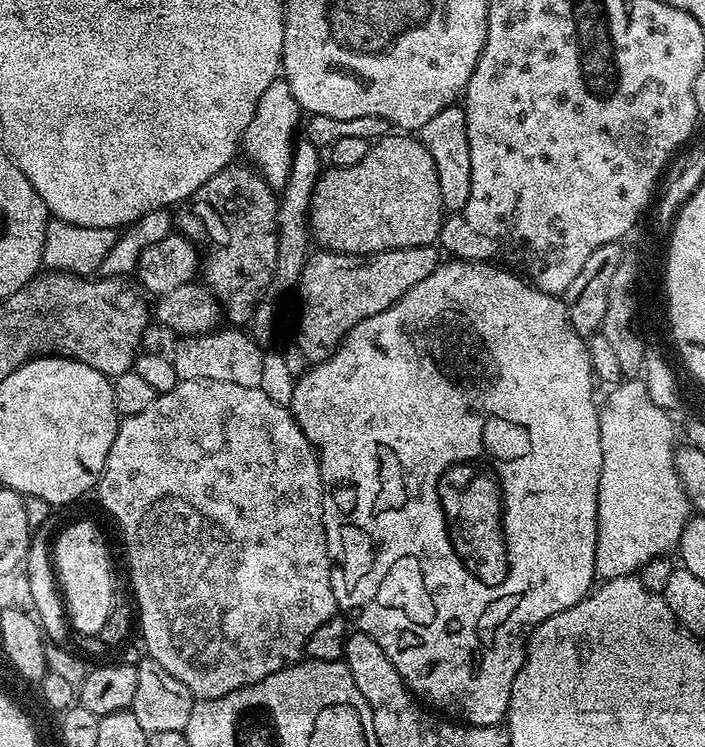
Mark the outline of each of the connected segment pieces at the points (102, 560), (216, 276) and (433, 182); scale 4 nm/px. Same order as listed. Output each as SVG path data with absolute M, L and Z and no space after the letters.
M88 520L68 524L54 540L54 575L68 611L68 623L73 633L95 637L106 623L112 604L112 556L104 536Z
M233 162L228 167L222 169L218 174L214 174L214 178L210 178L210 182L206 182L202 186L198 186L198 190L194 190L194 194L189 200L184 201L179 205L177 216L174 216L174 224L178 227L179 235L187 236L189 240L195 242L197 245L203 246L206 249L206 255L202 260L202 276L205 276L207 287L211 288L216 293L220 302L222 303L223 311L226 313L233 325L244 326L244 323L251 321L255 317L256 309L260 307L262 301L265 299L264 291L267 293L272 287L272 279L276 274L276 263L278 262L278 238L276 237L276 206L278 203L277 193L272 189L264 177L256 171L255 167L249 166L247 163Z
M389 134L379 137L369 147L366 158L362 158L362 162L358 162L354 166L346 166L345 168L329 167L327 170L321 171L319 178L316 180L316 189L312 195L312 205L308 211L308 226L310 236L313 241L316 240L321 249L330 252L341 252L342 254L354 254L355 256L365 256L371 252L389 252L390 250L398 250L399 248L417 248L418 246L426 246L427 244L435 245L440 235L440 225L446 219L444 211L444 203L442 202L442 194L438 190L438 170L434 170L434 158L430 158L430 150L426 150L424 143L412 134Z

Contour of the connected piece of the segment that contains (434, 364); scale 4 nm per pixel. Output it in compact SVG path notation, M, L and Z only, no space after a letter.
M445 259L430 274L430 278L422 278L418 286L414 286L398 302L394 302L382 314L374 314L354 330L346 334L346 338L336 347L331 356L325 360L313 363L299 379L292 384L292 417L298 422L302 434L316 449L320 462L320 482L324 486L324 529L328 539L328 553L332 559L332 589L336 599L337 609L345 612L353 620L355 631L364 632L378 646L382 646L382 654L394 662L394 670L402 674L402 682L410 689L412 695L425 705L431 706L437 713L451 718L456 722L473 724L474 726L499 725L508 715L510 706L510 690L514 686L514 678L520 667L524 665L524 650L528 646L528 637L546 618L582 602L584 597L593 591L592 578L596 576L596 518L598 500L598 482L600 481L600 467L602 466L602 438L600 437L600 413L598 400L592 397L594 373L592 363L588 357L585 337L579 336L570 326L570 314L566 310L563 299L551 296L549 292L538 290L525 277L495 263L482 260Z

